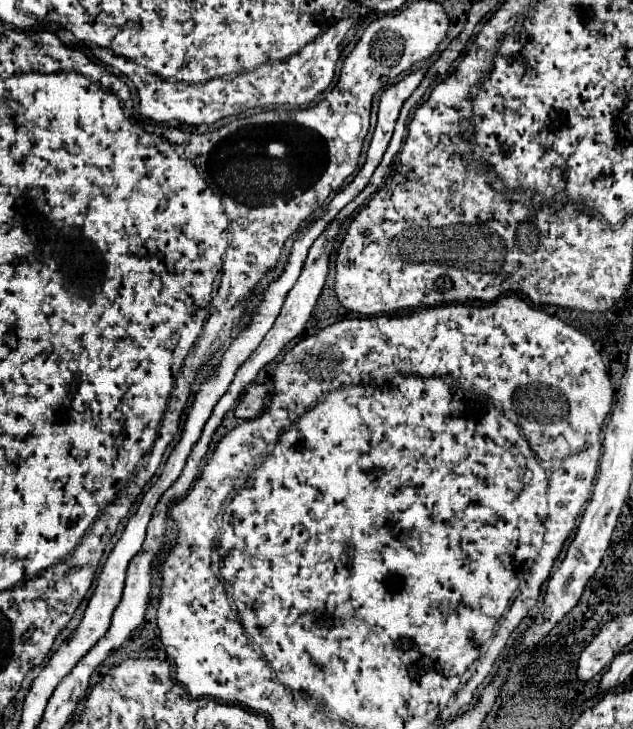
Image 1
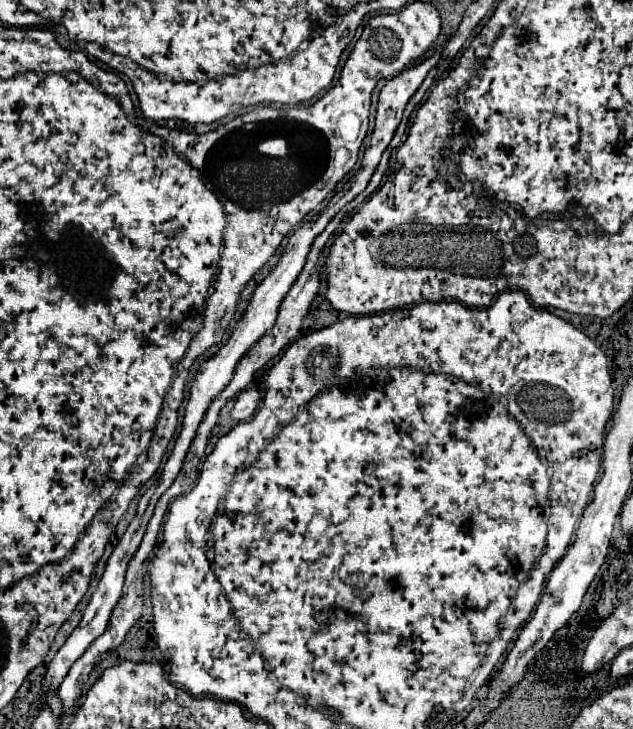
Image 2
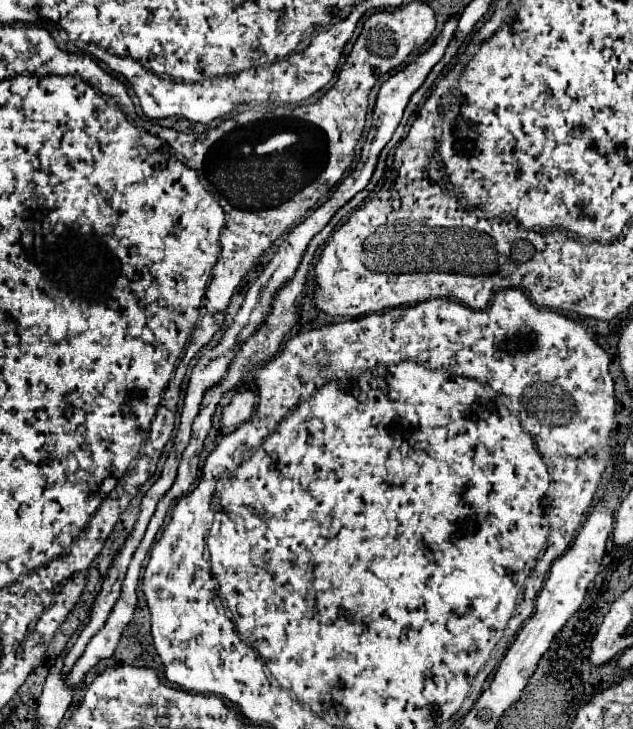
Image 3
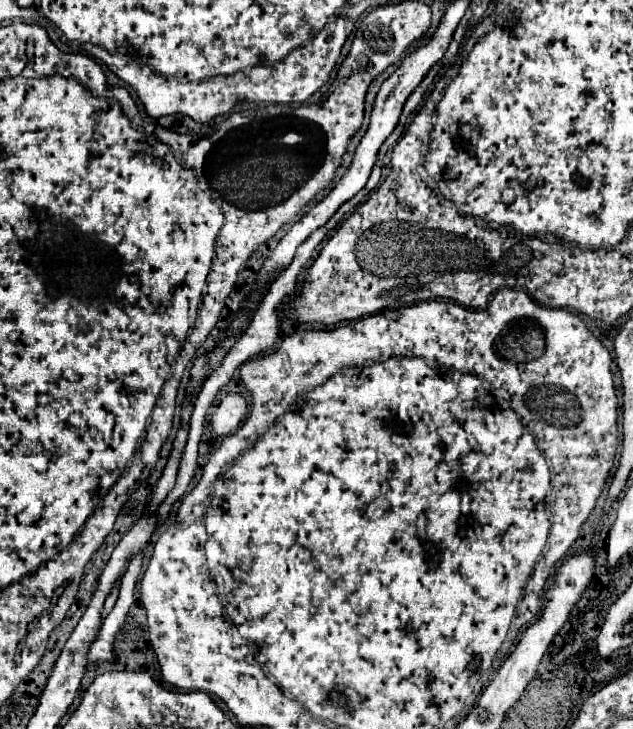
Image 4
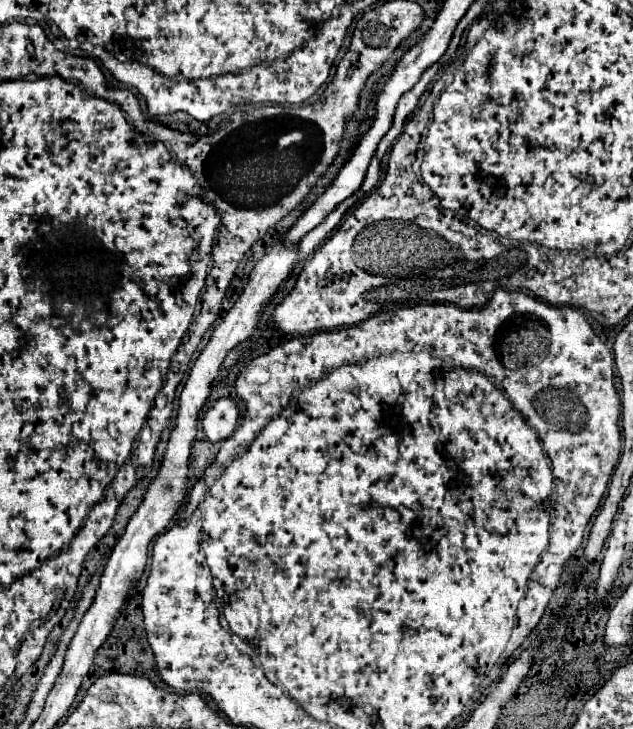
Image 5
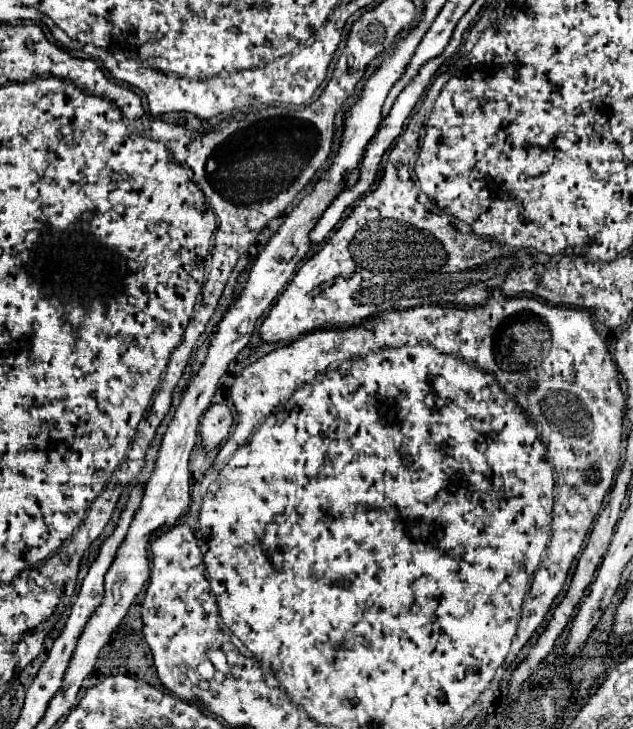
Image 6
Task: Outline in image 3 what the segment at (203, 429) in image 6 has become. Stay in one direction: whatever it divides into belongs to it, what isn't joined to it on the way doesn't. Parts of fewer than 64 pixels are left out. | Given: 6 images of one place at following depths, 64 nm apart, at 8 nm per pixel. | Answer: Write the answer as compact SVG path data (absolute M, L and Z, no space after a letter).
M250 390L236 392L230 400L230 404L224 406L224 410L222 410L222 426L228 430L234 430L240 424L244 424L252 416L254 404L256 404L256 396Z

